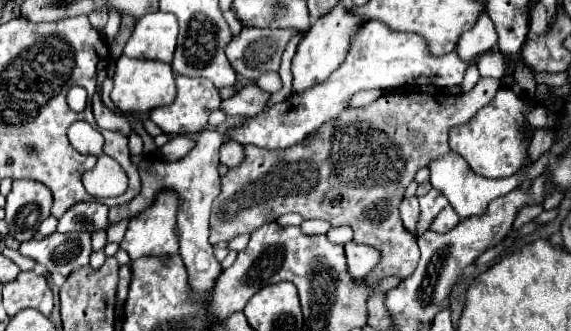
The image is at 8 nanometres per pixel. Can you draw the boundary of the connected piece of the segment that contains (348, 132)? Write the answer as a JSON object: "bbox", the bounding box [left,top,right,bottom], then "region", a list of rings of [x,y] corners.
{"bbox":[209,77,501,285],"region":[[[481,77],[477,81],[477,85],[463,93],[463,95],[443,95],[443,93],[437,93],[437,101],[435,101],[435,95],[429,95],[429,93],[389,93],[385,97],[379,97],[375,99],[373,103],[365,105],[365,107],[359,107],[359,109],[345,109],[337,119],[331,119],[329,123],[325,123],[325,127],[321,127],[321,131],[315,131],[309,139],[305,139],[305,143],[297,143],[297,147],[289,147],[289,151],[265,151],[263,147],[253,147],[253,145],[245,145],[245,161],[237,167],[233,167],[225,177],[221,177],[221,195],[219,199],[213,201],[213,209],[211,209],[211,237],[209,237],[209,243],[211,245],[217,245],[219,241],[231,241],[233,237],[241,235],[241,233],[253,233],[255,229],[259,229],[261,225],[265,223],[271,223],[275,221],[277,217],[285,215],[285,213],[299,213],[303,219],[325,219],[331,227],[339,227],[339,225],[347,225],[353,229],[353,243],[359,243],[359,245],[369,245],[373,249],[377,249],[381,253],[381,259],[379,263],[373,267],[373,271],[369,271],[369,275],[365,275],[365,281],[369,285],[377,285],[381,279],[385,277],[399,277],[399,279],[405,279],[409,277],[415,267],[417,267],[417,261],[419,261],[419,247],[417,247],[417,239],[415,235],[407,233],[401,219],[399,219],[399,203],[403,201],[403,193],[405,189],[409,187],[409,183],[415,179],[415,173],[421,169],[421,167],[427,167],[433,159],[445,155],[449,151],[449,145],[447,145],[447,133],[451,127],[455,125],[461,125],[461,123],[467,123],[481,107],[485,107],[497,93],[497,89],[501,87],[501,81],[499,79],[491,79],[491,77]]]}

